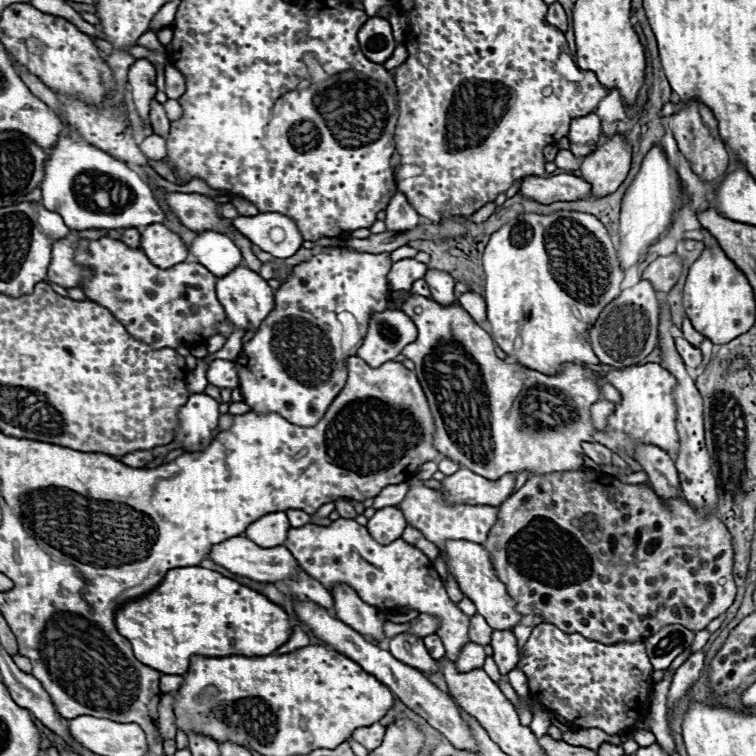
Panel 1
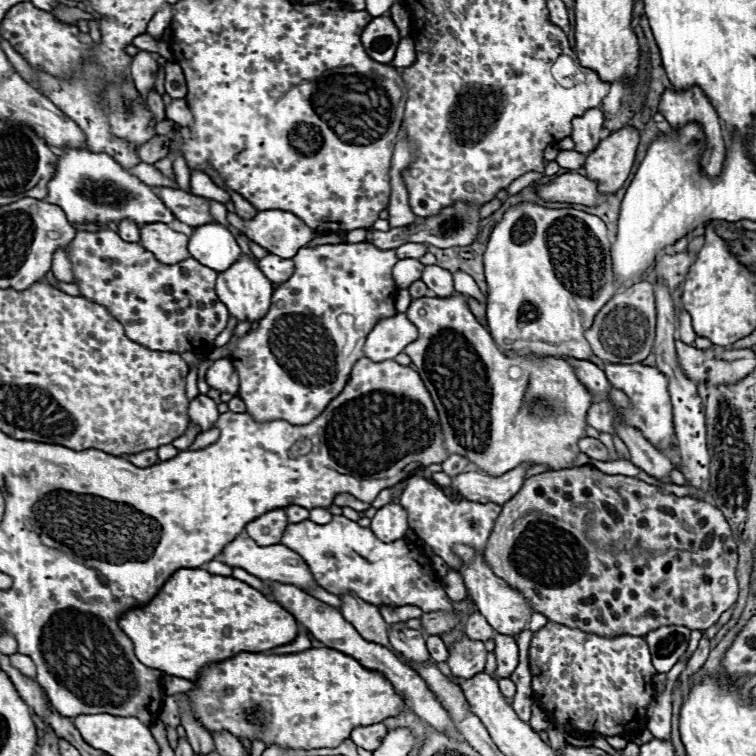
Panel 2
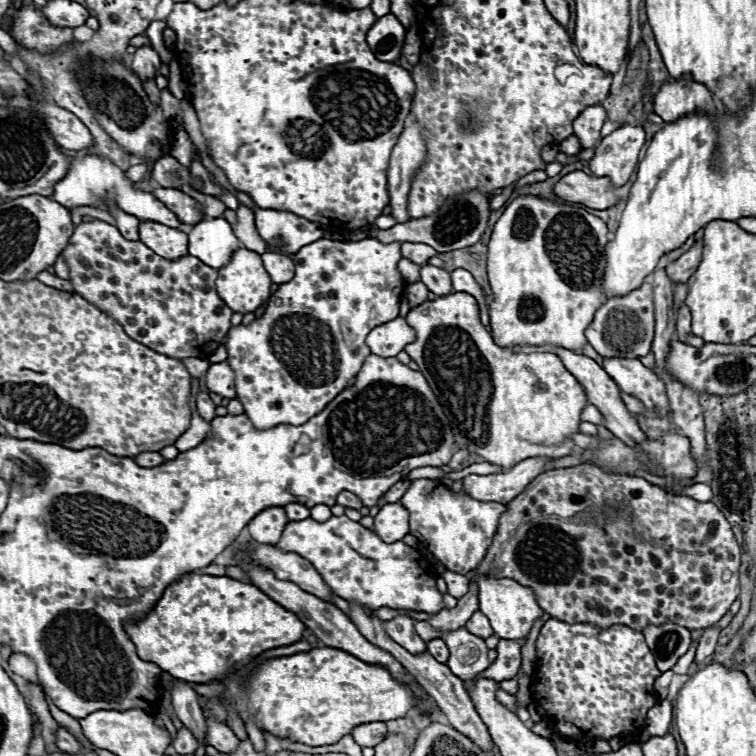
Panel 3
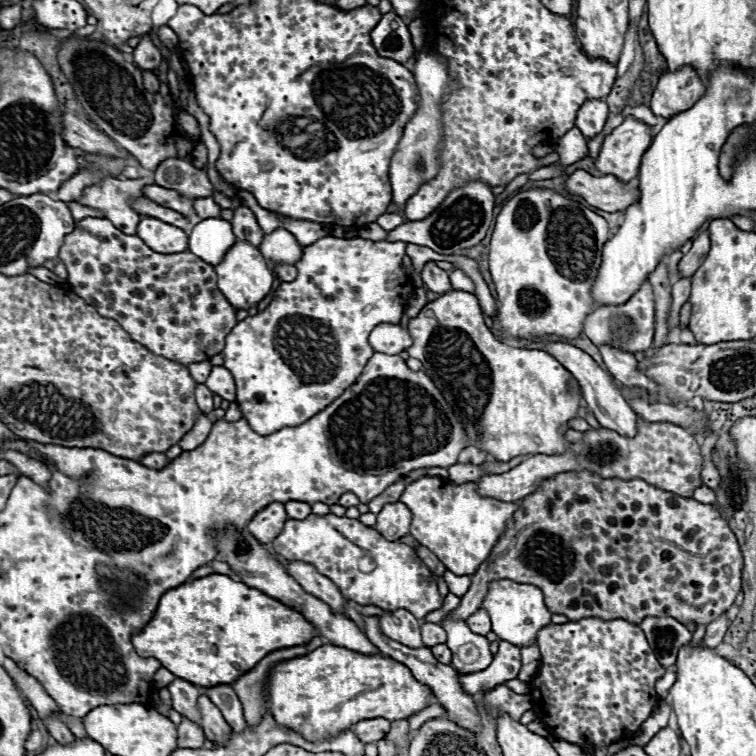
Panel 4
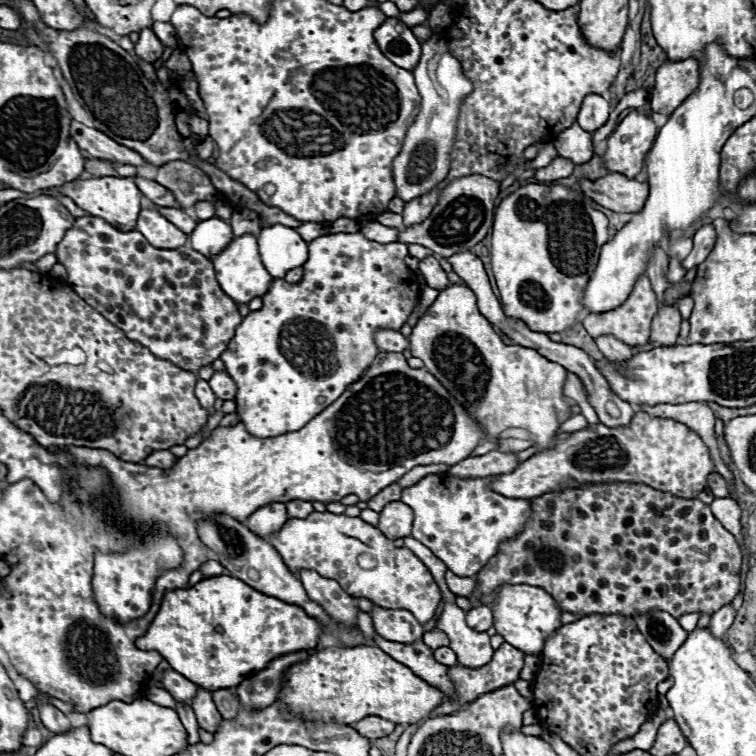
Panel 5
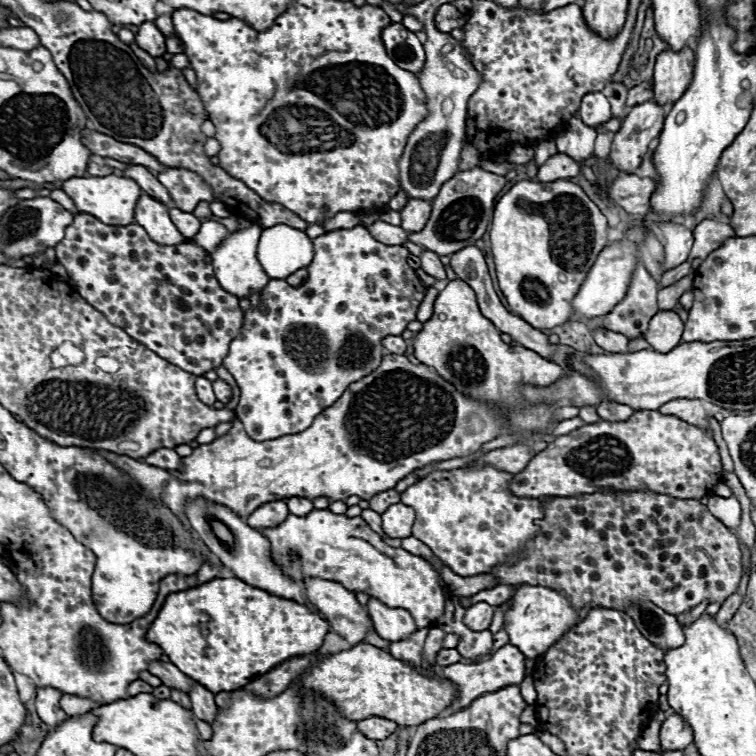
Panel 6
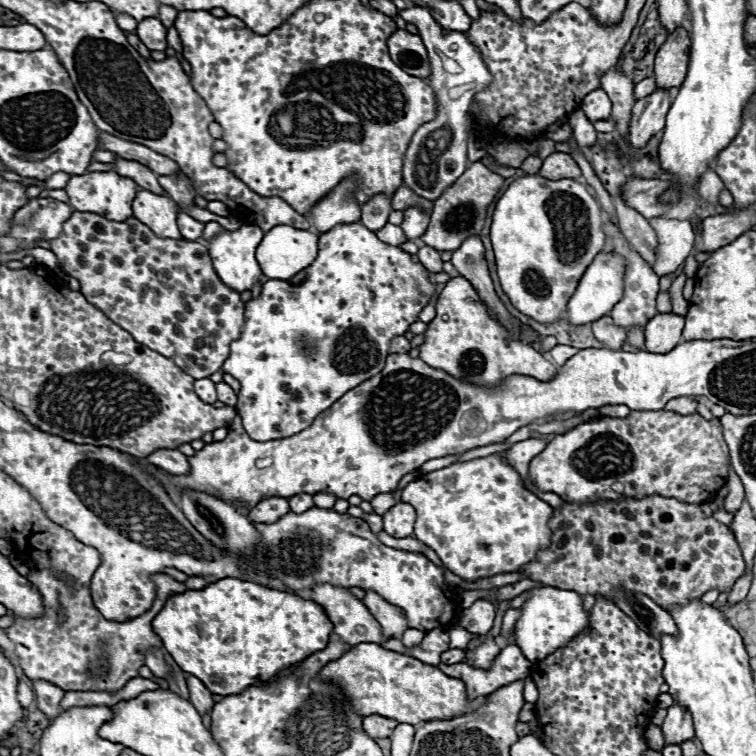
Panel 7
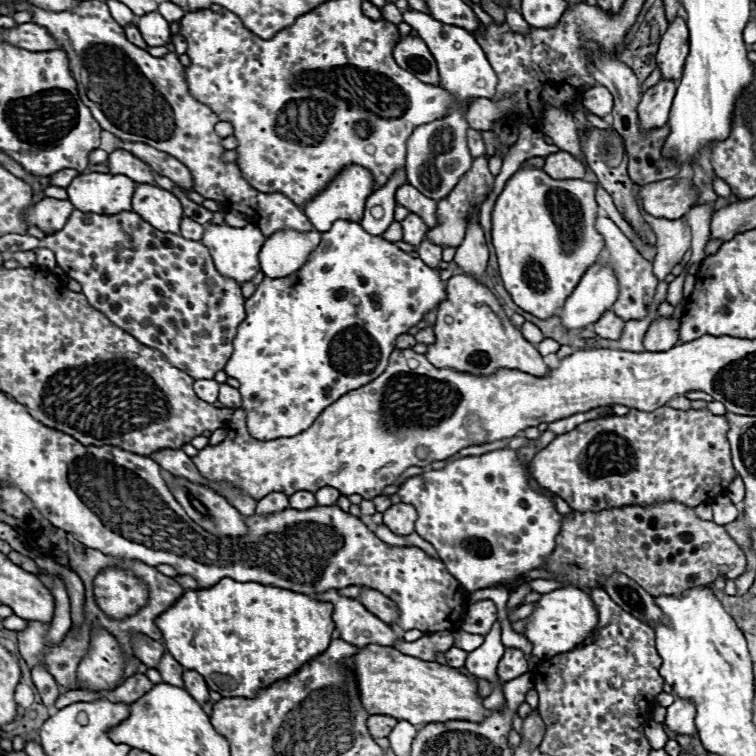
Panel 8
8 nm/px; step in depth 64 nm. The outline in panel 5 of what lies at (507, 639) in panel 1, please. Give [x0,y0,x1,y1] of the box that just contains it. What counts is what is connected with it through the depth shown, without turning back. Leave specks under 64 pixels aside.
[430,642,524,716]

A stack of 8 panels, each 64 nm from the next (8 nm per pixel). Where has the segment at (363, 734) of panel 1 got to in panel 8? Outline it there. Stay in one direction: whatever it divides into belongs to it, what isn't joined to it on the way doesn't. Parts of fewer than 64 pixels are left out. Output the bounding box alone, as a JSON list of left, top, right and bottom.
[368,714,396,738]

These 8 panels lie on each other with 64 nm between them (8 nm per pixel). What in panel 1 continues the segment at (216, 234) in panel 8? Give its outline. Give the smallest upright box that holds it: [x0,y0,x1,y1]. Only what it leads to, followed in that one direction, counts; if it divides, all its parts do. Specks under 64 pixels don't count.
[216,264,274,330]

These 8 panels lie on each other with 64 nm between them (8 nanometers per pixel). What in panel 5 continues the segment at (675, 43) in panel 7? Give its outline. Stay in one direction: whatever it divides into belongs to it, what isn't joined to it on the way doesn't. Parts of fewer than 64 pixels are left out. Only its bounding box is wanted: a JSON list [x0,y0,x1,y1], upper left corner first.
[650,60,698,114]

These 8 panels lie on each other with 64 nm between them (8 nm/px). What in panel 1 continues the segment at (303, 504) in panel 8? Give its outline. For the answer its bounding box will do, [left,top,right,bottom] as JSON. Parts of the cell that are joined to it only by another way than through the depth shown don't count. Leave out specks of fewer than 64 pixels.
[286,510,310,528]

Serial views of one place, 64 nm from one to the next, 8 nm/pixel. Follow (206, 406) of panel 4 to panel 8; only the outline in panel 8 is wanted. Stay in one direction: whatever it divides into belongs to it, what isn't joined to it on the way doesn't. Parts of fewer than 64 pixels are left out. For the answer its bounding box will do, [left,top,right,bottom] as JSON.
[194,380,220,402]

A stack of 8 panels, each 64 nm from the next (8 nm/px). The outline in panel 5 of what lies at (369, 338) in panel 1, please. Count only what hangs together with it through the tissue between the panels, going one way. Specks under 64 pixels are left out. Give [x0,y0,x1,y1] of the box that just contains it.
[374,330,410,352]

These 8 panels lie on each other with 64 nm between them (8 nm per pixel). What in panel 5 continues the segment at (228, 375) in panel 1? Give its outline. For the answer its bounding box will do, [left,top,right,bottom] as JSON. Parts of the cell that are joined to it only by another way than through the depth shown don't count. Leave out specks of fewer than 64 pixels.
[208,372,236,400]

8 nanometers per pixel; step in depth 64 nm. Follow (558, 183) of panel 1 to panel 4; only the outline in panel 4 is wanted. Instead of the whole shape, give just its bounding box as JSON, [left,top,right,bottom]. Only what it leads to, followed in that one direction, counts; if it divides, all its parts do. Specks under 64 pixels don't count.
[566,170,640,212]

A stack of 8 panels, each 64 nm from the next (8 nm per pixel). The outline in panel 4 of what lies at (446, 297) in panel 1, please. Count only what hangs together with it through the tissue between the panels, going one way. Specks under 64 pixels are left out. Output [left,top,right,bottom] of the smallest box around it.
[422,260,452,294]

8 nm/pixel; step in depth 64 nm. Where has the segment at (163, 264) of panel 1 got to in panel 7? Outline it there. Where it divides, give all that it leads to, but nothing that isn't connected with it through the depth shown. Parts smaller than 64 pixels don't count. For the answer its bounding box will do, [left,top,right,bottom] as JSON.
[132,190,182,238]

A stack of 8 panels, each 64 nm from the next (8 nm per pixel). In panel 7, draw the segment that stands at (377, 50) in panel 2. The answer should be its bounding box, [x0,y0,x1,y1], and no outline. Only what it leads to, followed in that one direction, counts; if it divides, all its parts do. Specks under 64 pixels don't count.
[388,30,432,80]

